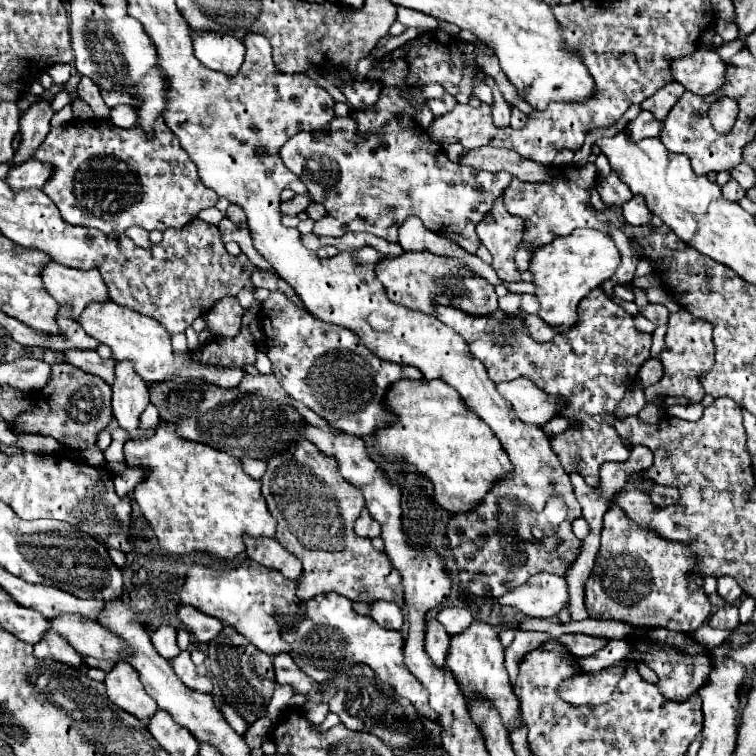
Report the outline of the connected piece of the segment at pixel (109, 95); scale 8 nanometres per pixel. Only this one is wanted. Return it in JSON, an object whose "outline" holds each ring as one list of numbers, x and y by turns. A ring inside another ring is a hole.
{"outline":[[101,92,105,104,109,108,117,106,117,104,127,104,127,106,133,106,133,98,129,98,129,94,121,94,121,92]]}

